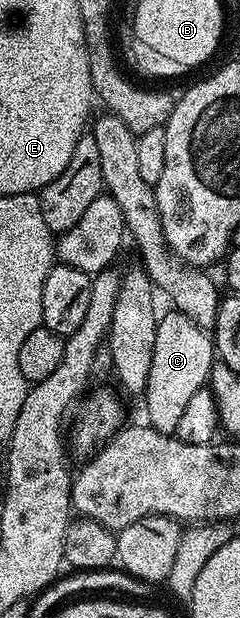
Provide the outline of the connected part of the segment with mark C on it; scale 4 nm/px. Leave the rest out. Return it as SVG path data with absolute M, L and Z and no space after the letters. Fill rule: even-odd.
M169 309L157 320L155 353L151 357L151 373L147 373L147 385L143 402L149 414L148 426L165 435L176 432L179 416L185 407L208 384L209 374L215 366L215 340L206 328L195 322L184 311Z

